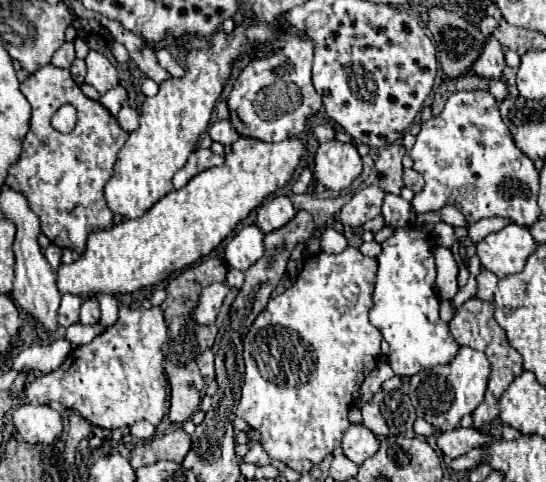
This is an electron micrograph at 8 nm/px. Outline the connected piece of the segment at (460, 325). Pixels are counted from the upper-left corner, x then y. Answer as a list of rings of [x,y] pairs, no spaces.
[[[477,297],[465,301],[457,315],[451,319],[449,323],[449,329],[453,333],[453,337],[457,339],[459,345],[467,345],[467,347],[473,347],[477,351],[483,351],[489,359],[489,365],[491,365],[491,375],[489,375],[489,387],[487,387],[487,393],[485,393],[485,399],[483,403],[473,411],[473,429],[481,431],[485,427],[489,427],[497,417],[499,417],[499,397],[503,395],[503,391],[513,383],[515,377],[519,377],[523,373],[523,367],[521,367],[521,355],[509,345],[509,339],[505,335],[505,331],[497,325],[495,317],[493,317],[493,303],[487,303],[487,301],[481,301]]]

